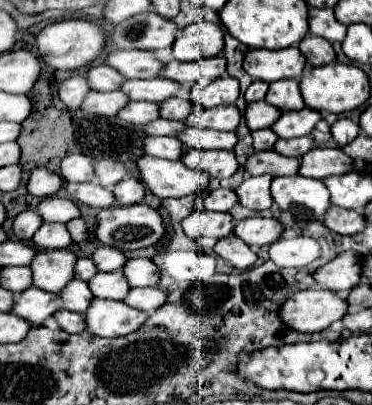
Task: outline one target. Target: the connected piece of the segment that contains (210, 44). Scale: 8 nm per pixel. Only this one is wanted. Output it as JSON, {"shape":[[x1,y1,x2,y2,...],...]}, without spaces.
{"shape":[[193,23,177,33,173,57,177,61,199,61,219,55,223,49,223,33,215,23]]}

